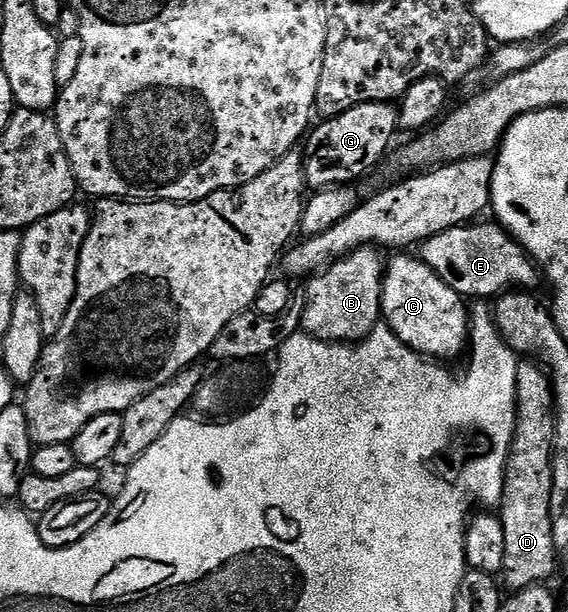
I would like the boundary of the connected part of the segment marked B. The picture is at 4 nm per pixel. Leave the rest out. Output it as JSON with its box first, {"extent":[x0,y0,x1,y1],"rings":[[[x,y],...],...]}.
{"extent":[302,247,384,343],"rings":[[[361,247],[356,249],[352,253],[348,253],[342,259],[333,260],[329,265],[322,268],[321,271],[309,276],[308,282],[310,283],[306,287],[306,295],[302,299],[302,331],[305,334],[310,335],[313,339],[322,339],[325,343],[356,343],[366,338],[367,335],[372,333],[374,327],[379,326],[382,319],[382,276],[384,274],[384,259],[381,259],[379,248],[373,247]]]}

